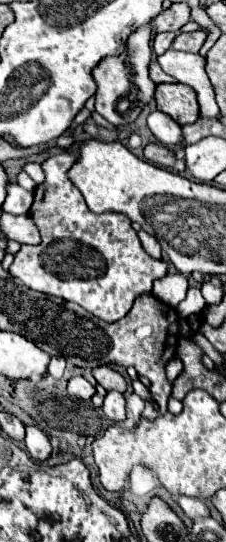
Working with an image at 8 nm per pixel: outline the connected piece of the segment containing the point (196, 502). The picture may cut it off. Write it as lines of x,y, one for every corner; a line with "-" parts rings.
182,495
178,501
180,501
180,507
184,509
184,513
186,513
190,519
202,519
202,517
208,517
208,515
210,515
210,507
208,507
204,501
200,501
200,499

